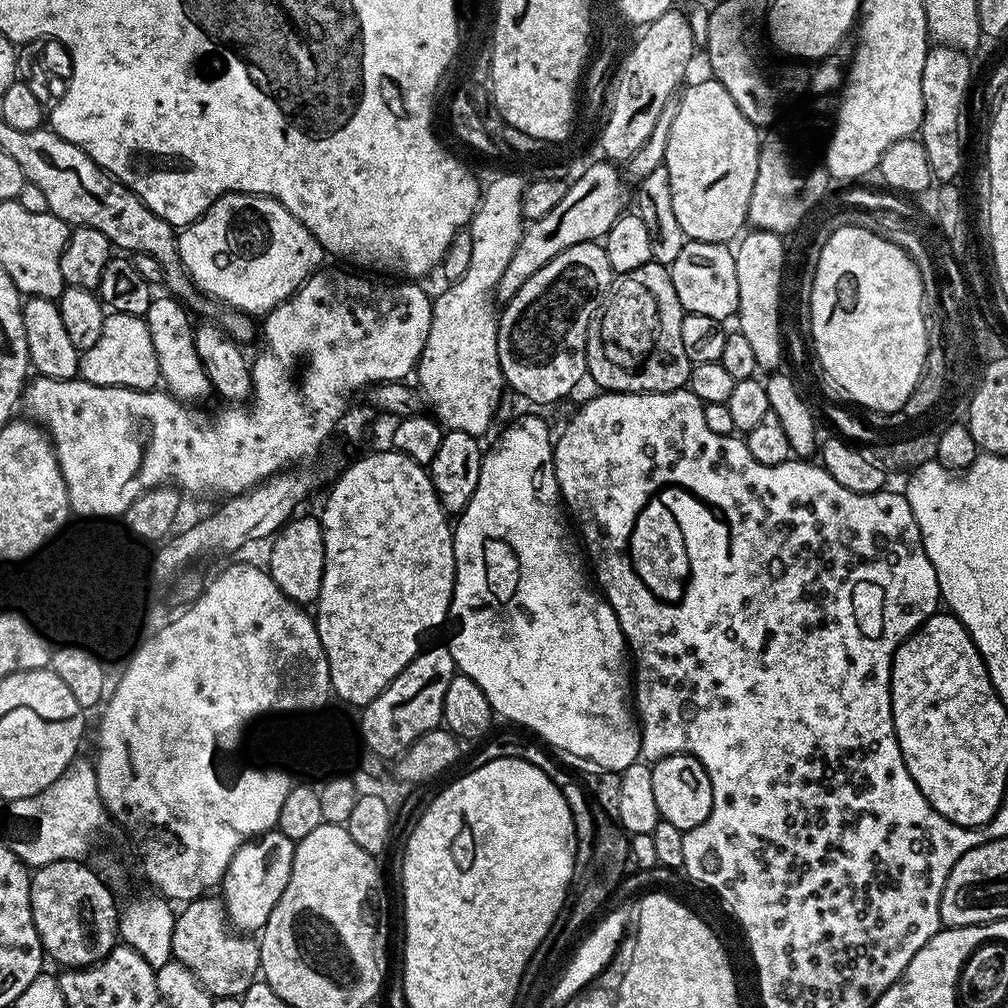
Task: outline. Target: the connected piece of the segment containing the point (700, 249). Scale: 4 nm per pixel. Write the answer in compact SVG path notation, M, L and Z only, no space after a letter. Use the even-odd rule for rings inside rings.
M688 240L682 246L682 254L674 258L670 265L674 294L678 294L678 302L683 306L685 313L706 314L706 318L714 318L721 322L735 317L738 313L738 270L733 249L728 244L715 244L701 240Z

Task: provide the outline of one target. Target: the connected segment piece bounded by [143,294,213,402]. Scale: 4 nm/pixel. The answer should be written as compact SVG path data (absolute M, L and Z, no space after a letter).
M171 294L163 295L152 299L150 310L143 317L154 342L154 354L158 354L158 370L163 387L176 399L185 402L211 397L212 383L202 366L202 358L198 358L198 350L194 350L194 323L192 324L187 310L184 309L187 307L177 297Z

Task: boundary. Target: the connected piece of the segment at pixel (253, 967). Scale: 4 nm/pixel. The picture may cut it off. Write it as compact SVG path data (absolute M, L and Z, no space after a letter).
M205 894L199 900L189 900L184 909L176 912L172 959L178 961L213 998L241 997L244 991L257 983L260 972L260 946L251 935L241 934L228 922L223 899Z

